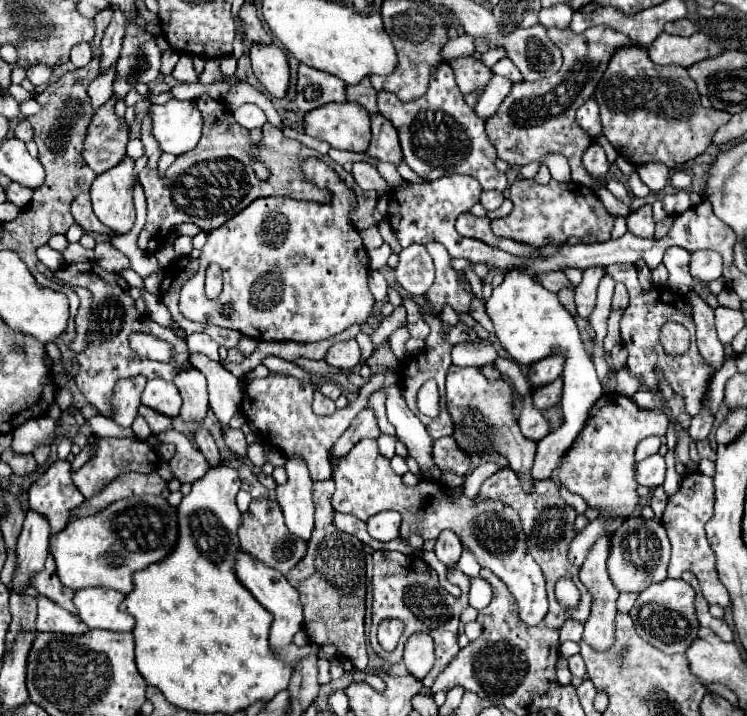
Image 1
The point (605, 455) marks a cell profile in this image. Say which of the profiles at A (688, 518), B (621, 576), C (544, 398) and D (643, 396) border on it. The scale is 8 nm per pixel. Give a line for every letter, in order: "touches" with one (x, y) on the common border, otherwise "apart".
A: apart
B: touches (627, 519)
C: apart
D: touches (639, 406)

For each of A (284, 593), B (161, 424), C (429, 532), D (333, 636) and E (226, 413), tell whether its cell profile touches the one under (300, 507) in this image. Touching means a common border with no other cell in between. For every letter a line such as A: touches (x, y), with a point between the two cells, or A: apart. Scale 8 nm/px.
A: apart
B: apart
C: apart
D: touches (314, 511)
E: apart

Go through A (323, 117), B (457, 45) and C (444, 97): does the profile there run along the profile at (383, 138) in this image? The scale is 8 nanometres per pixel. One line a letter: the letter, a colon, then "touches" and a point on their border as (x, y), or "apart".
A: touches (370, 133)
B: apart
C: touches (395, 130)

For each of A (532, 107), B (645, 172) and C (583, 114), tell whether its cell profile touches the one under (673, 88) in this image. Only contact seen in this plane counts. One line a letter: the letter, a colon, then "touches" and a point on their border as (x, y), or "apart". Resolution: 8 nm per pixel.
A: touches (607, 65)
B: touches (656, 161)
C: touches (598, 114)

